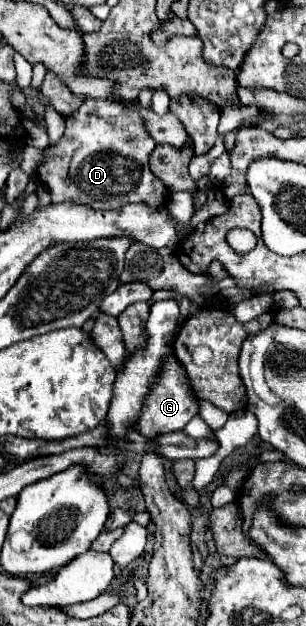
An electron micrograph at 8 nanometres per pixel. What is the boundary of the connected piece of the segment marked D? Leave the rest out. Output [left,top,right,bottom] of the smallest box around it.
[40,100,168,210]

